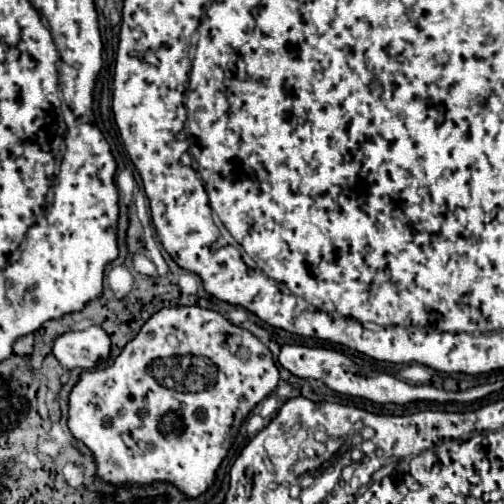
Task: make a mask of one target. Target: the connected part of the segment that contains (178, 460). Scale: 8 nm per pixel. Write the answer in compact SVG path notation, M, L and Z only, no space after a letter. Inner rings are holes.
M176 306L176 308L162 308L156 314L152 314L146 324L140 328L140 332L136 334L136 338L132 338L122 352L116 356L116 360L100 370L100 372L82 372L78 382L74 384L70 398L68 398L68 428L72 432L72 436L82 442L94 456L96 462L96 476L112 486L148 486L154 482L168 482L174 484L186 498L198 498L200 494L204 494L216 480L216 470L220 468L222 460L226 458L242 422L246 420L246 416L250 414L250 410L264 400L268 394L274 392L276 384L278 384L278 368L272 360L272 352L248 330L228 322L222 314L214 312L214 310L206 310L200 306ZM168 336L174 336L174 344L168 342Z

